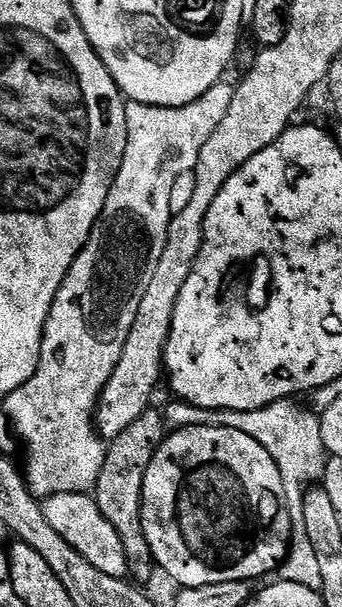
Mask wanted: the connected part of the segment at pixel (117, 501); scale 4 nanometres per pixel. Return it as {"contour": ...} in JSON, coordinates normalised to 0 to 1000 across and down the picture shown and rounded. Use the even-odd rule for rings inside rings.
{"contour":[[[439,687],[401,689],[345,718],[319,723],[307,740],[304,764],[295,768],[295,778],[275,806],[275,822],[287,842],[336,873],[357,898],[360,913],[368,914],[371,944],[395,960],[433,957],[444,949],[444,936],[450,937],[404,858],[412,840],[415,783],[474,723],[471,697],[462,699],[456,690]]]}

